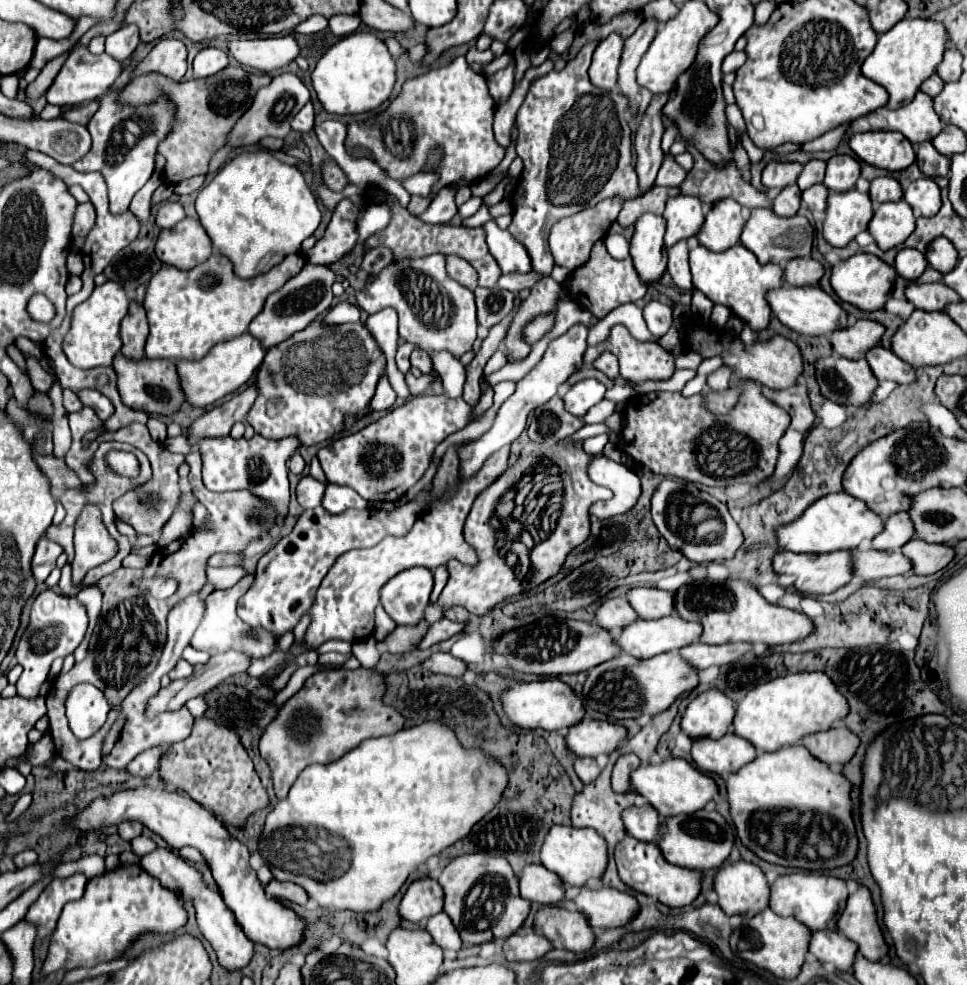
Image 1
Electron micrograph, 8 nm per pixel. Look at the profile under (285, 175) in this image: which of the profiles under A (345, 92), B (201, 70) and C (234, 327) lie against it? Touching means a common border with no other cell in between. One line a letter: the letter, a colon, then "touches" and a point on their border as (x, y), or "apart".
A: apart
B: apart
C: touches (254, 275)

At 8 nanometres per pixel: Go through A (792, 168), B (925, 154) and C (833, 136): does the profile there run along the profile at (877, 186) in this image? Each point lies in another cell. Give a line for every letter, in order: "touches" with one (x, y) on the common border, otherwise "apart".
A: apart
B: apart
C: apart

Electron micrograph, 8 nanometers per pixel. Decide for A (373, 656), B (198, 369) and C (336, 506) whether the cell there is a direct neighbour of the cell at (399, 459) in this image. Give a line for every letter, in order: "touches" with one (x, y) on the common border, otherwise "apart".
A: apart
B: apart
C: touches (351, 489)

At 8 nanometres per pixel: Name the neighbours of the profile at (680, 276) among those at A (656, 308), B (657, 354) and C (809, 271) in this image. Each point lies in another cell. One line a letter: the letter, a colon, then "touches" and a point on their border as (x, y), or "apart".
A: apart
B: apart
C: apart

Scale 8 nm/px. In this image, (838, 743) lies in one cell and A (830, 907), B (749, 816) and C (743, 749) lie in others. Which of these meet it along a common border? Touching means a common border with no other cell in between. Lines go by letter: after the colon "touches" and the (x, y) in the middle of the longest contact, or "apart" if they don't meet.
A: apart
B: touches (817, 758)
C: apart

